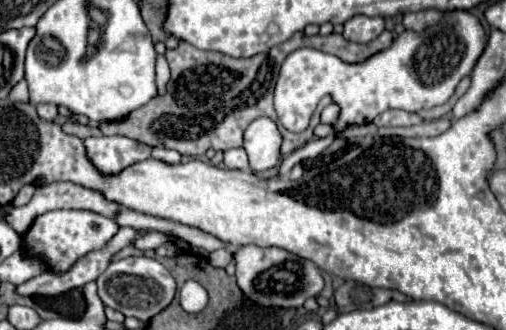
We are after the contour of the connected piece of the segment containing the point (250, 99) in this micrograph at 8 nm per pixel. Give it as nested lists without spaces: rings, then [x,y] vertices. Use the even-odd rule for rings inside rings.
[[[295,32],[285,44],[273,46],[267,54],[257,54],[251,58],[233,58],[221,52],[201,52],[193,44],[179,40],[177,48],[167,48],[165,58],[171,68],[171,80],[165,94],[155,96],[149,104],[131,112],[127,118],[117,122],[101,122],[99,130],[105,136],[127,136],[139,140],[151,148],[173,148],[181,156],[201,156],[209,148],[229,150],[243,144],[243,132],[259,116],[275,120],[273,110],[273,88],[279,78],[279,68],[283,60],[297,48],[315,48],[333,54],[349,64],[365,62],[369,56],[389,48],[393,42],[391,32],[383,32],[377,40],[369,44],[355,44],[345,40],[341,34],[329,36],[305,36]]]

